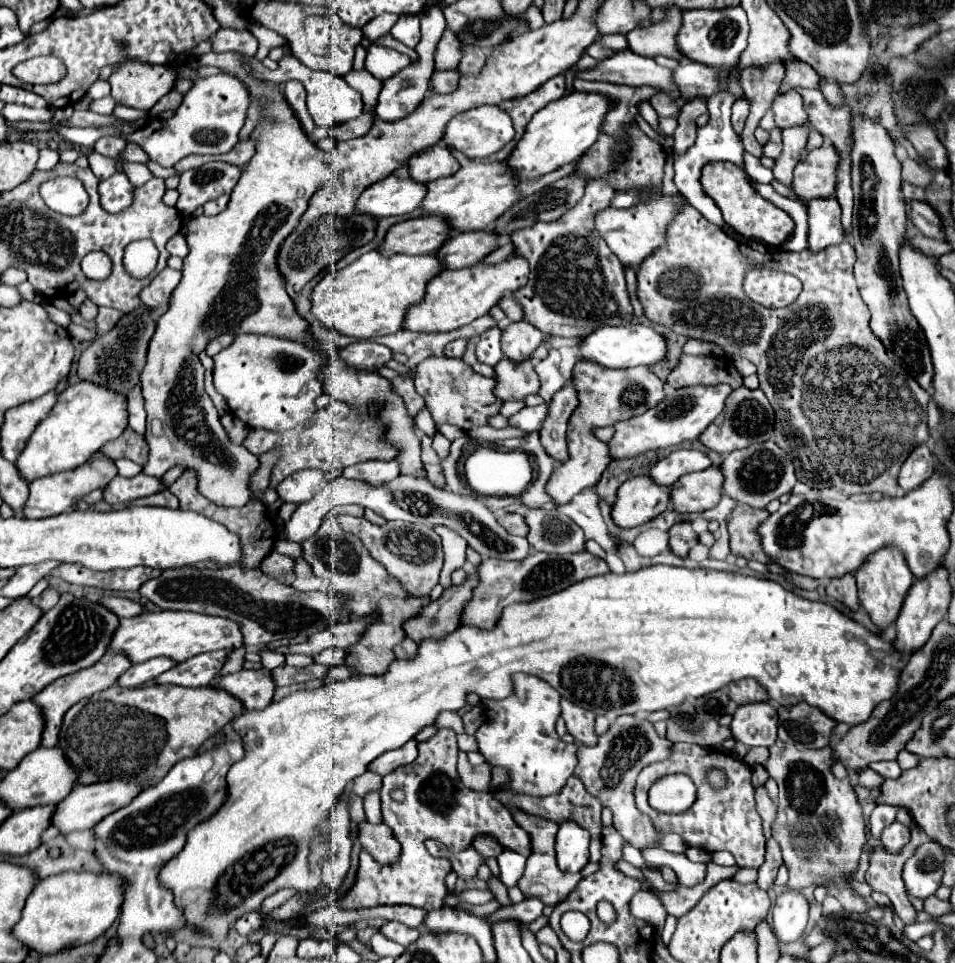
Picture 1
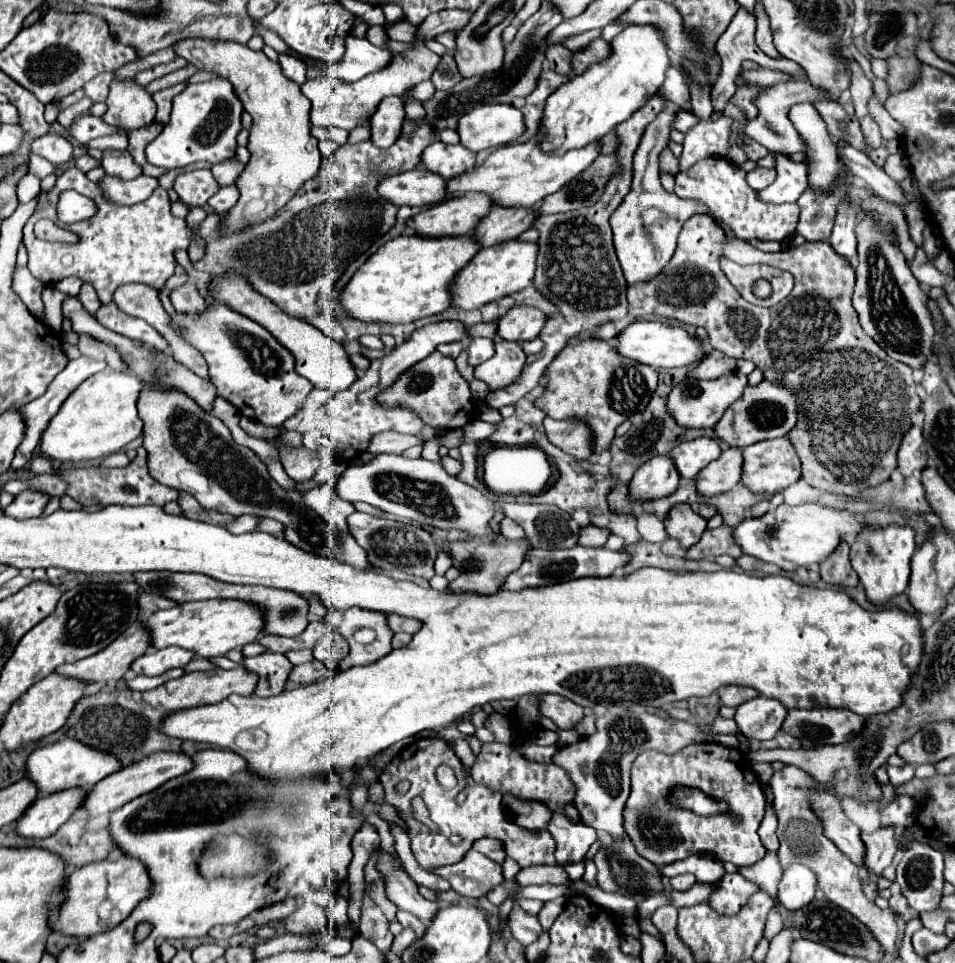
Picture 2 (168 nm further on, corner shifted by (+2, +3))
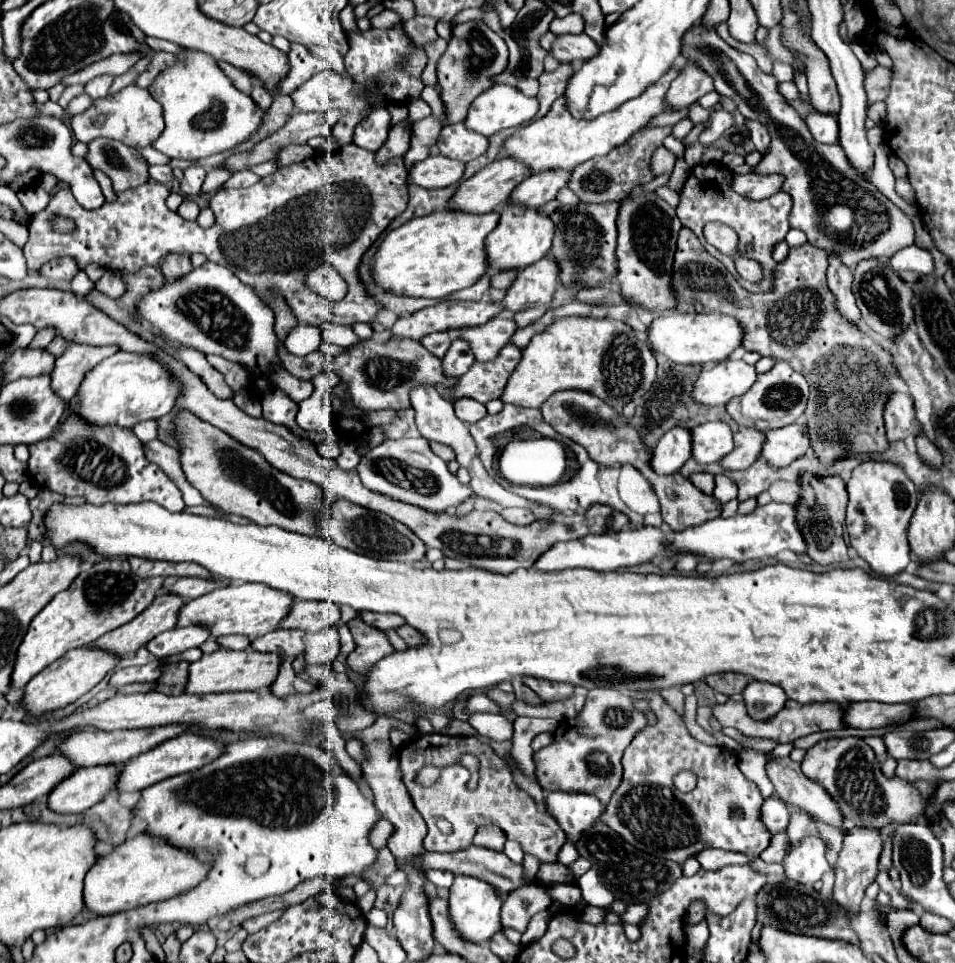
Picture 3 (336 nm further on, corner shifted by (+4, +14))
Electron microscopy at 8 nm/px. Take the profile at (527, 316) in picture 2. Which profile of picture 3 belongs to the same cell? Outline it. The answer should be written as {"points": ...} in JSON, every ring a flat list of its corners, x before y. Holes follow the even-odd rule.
{"points":[[543,256,533,266,527,266,527,270,517,272,515,282,507,290,507,296,501,304,505,310,513,314,529,306,547,306,553,300,555,286,555,262,551,262,549,256]]}

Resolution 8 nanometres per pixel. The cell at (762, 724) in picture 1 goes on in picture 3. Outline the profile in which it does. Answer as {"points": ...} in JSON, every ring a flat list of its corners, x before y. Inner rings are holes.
{"points":[[751,680,743,690,743,700,745,700,747,714,753,720,765,722,765,720,771,720,785,706,787,694,783,692,781,686]]}

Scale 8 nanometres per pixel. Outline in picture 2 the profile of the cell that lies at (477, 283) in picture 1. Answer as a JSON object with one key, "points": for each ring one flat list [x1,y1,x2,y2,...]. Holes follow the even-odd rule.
{"points":[[509,239,501,245,493,245,489,249,481,249,475,259,461,269,459,277,455,279,451,291,453,291,453,305,461,309,477,309,485,303,499,301,505,295,513,295,529,285,533,285,535,275,535,261,537,261,537,243]]}

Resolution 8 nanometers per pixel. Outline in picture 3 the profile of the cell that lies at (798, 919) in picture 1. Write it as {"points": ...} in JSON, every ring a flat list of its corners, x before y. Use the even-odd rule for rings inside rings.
{"points":[[803,838,803,842,793,848,781,862,785,868,785,878,799,884,815,884,821,880,823,870,829,870,825,850,827,848,821,838]]}

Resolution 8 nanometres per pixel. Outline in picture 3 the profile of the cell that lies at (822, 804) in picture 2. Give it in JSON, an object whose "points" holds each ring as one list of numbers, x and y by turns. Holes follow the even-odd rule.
{"points":[[775,758,767,762,769,780,775,786,777,796,785,804,799,806,815,820,831,824,843,832,843,814,833,802,833,798,823,790,821,784,815,784,811,778,805,778,799,764,791,758]]}

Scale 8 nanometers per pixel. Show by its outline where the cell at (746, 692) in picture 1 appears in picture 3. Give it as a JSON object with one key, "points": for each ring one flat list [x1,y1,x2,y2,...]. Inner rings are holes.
{"points":[[731,672,731,674,715,674,715,676,707,676,705,682,707,682,715,692,733,696,733,694,743,692,743,688,749,684,749,678,743,676,743,674]]}

